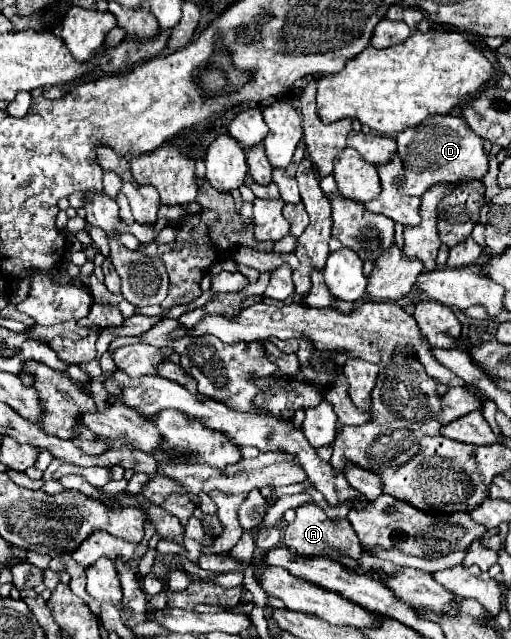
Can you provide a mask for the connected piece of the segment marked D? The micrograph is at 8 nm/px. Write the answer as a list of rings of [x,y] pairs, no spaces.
[[[432,115],[418,127],[404,129],[396,137],[398,155],[404,165],[404,179],[400,191],[406,195],[422,197],[434,185],[474,181],[482,179],[488,171],[488,155],[482,149],[482,139],[466,127],[466,121],[458,115]]]

